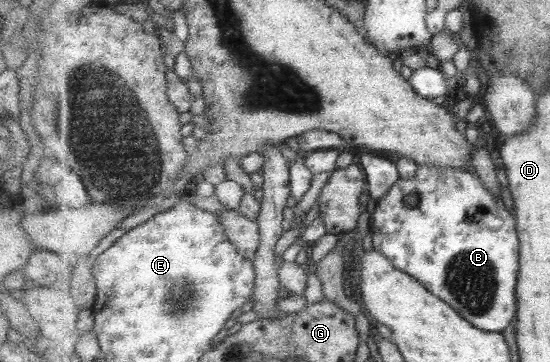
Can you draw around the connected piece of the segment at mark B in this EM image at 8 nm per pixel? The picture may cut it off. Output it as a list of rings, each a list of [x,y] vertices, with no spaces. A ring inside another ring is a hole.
[[[419,166],[418,177],[403,180],[377,201],[371,221],[374,247],[383,251],[400,270],[419,279],[428,290],[459,310],[464,318],[488,332],[508,330],[519,310],[519,274],[521,271],[521,238],[517,216],[512,214],[500,196],[492,194],[474,170]],[[417,193],[418,204],[407,206],[406,198]]]

